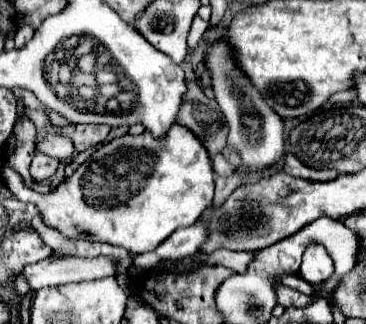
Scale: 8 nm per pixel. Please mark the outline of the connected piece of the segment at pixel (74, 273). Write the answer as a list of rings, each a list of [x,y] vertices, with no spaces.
[[[63,257],[63,259],[43,259],[39,263],[27,265],[23,275],[33,291],[53,285],[67,285],[79,281],[95,281],[103,277],[115,277],[119,265],[111,257]]]

